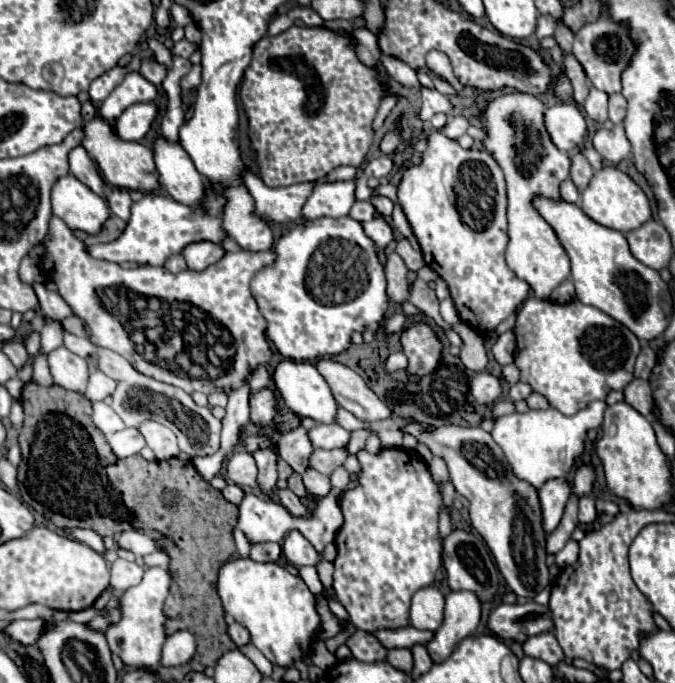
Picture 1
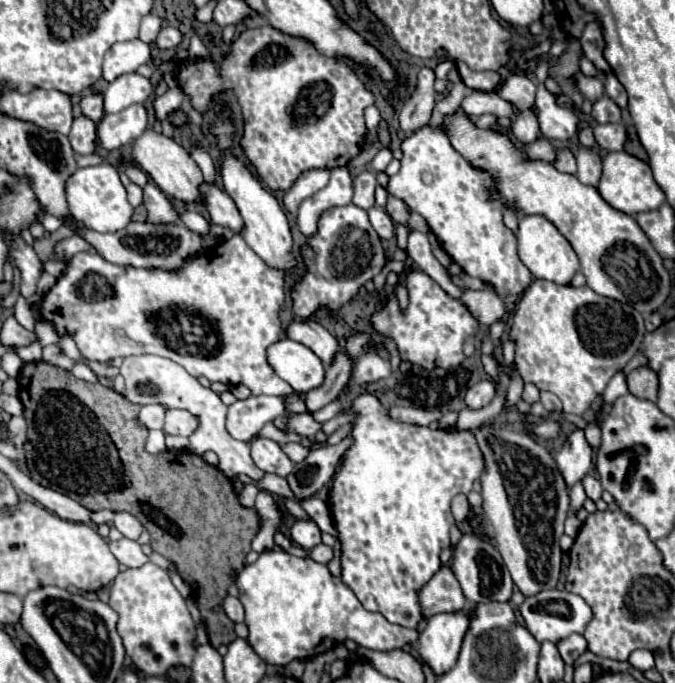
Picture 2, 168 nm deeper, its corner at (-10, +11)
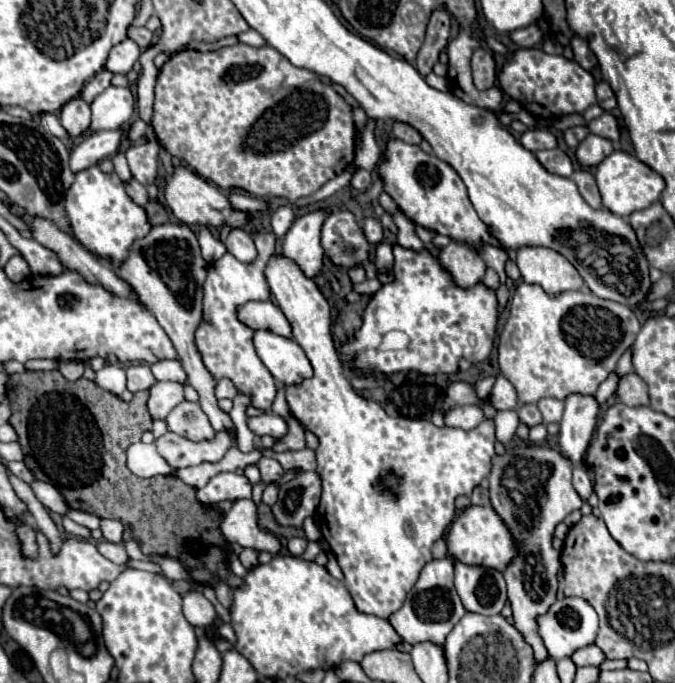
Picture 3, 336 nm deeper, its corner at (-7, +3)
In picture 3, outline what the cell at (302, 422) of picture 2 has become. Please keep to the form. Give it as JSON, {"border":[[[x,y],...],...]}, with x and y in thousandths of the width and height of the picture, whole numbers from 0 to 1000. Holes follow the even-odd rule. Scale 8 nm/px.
{"border":[[[393,605],[393,608],[384,608],[384,611],[375,611],[369,613],[369,625],[378,637],[390,640],[390,637],[401,637],[407,643],[416,643],[425,637],[428,625],[422,619],[419,611],[407,608],[407,605]]]}

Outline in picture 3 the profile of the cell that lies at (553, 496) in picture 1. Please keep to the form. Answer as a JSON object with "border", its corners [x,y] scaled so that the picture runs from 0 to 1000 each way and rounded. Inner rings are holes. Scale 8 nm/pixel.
{"border":[[[840,581],[828,628],[828,660],[846,678],[861,678],[887,616],[881,581]]]}

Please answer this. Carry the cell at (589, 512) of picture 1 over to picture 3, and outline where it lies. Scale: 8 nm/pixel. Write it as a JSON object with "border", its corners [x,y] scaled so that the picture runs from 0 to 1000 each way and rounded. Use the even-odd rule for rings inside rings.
{"border":[[[855,681],[855,684],[849,687],[849,713],[852,713],[852,719],[858,722],[858,728],[861,728],[864,734],[870,734],[873,725],[879,722],[879,710],[876,710],[876,704],[873,704],[873,698],[870,698],[870,690],[867,690],[861,681]]]}

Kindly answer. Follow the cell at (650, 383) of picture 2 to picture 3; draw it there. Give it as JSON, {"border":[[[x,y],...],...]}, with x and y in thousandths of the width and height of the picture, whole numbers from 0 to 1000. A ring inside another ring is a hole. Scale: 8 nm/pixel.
{"border":[[[932,546],[929,552],[917,555],[917,567],[914,567],[914,578],[926,593],[935,596],[947,596],[947,593],[961,593],[961,578],[959,578],[959,564],[956,558],[941,549]]]}

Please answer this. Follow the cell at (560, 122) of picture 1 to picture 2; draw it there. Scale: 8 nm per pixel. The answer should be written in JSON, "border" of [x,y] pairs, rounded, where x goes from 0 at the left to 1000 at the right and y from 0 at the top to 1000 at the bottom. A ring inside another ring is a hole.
{"border":[[[797,124],[794,157],[800,160],[797,186],[809,204],[841,206],[847,198],[853,198],[856,174],[853,174],[850,163],[827,157],[824,142],[806,124]]]}

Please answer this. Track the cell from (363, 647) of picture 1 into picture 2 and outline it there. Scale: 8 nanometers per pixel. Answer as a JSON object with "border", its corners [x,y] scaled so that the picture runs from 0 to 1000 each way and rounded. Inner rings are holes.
{"border":[[[394,807],[350,842],[350,859],[364,895],[364,939],[400,974],[459,965],[516,936],[530,947],[554,953],[610,947],[619,939],[616,921],[584,915],[566,898],[536,892],[521,862],[504,845],[495,845],[483,827],[459,816],[447,818],[421,807]]]}

